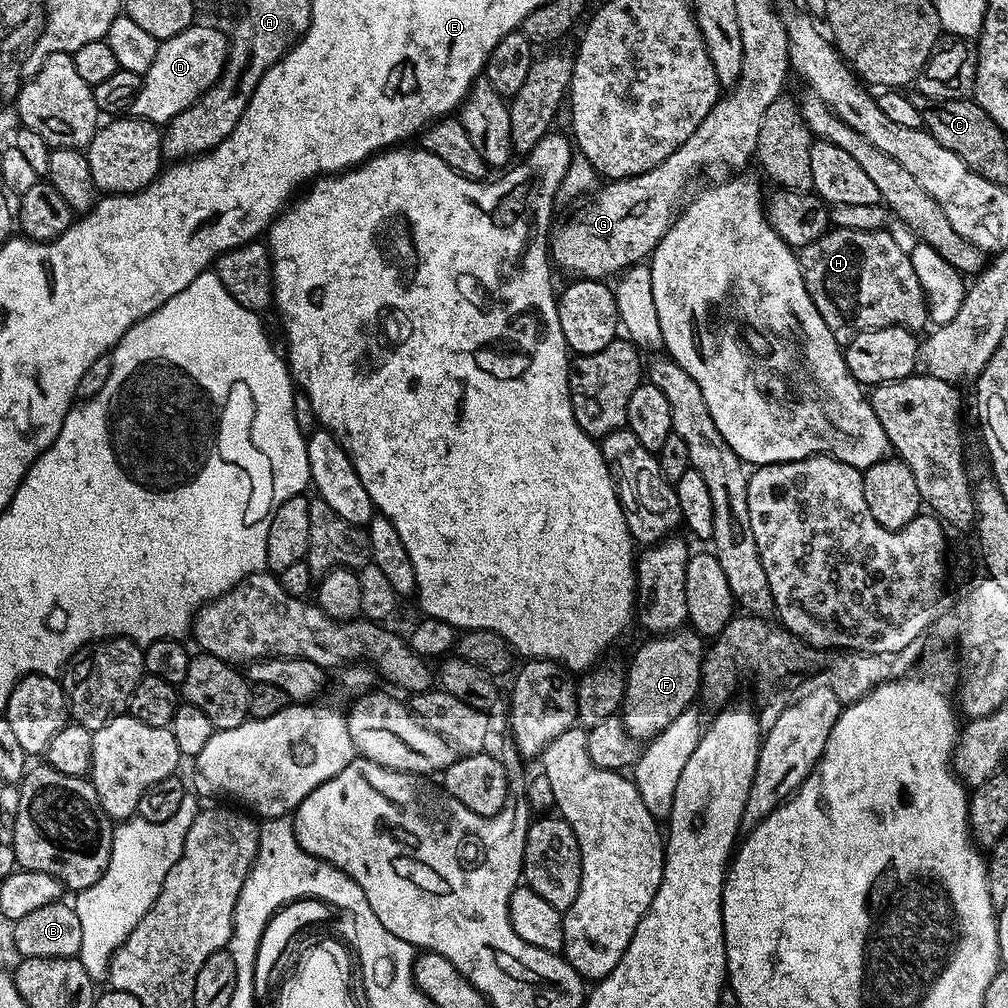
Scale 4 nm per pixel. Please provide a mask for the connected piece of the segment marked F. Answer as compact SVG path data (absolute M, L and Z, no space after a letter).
M677 630L667 634L656 634L637 650L632 656L632 665L626 668L626 683L624 685L624 702L622 719L624 729L636 740L647 742L653 736L665 730L666 726L682 714L687 708L693 707L700 690L700 670L706 644L701 637L691 630Z

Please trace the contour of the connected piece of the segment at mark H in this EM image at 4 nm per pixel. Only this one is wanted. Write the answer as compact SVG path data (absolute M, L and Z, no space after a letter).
M833 227L814 242L799 249L798 255L806 290L814 306L818 306L822 322L826 322L830 334L834 334L834 338L841 346L847 346L858 333L866 330L898 326L919 333L920 327L929 323L928 302L918 282L918 274L914 274L911 255L888 233L888 230L871 232Z

